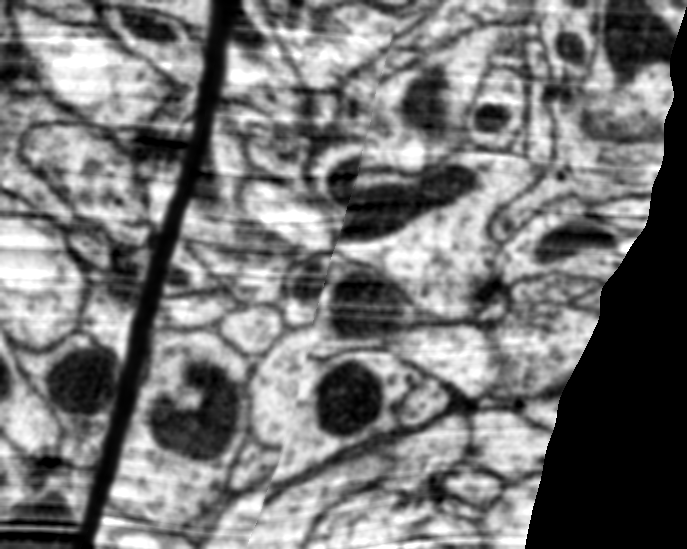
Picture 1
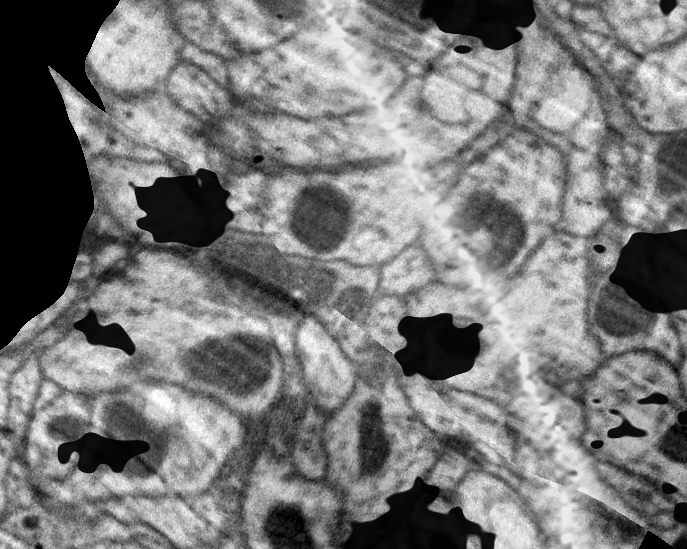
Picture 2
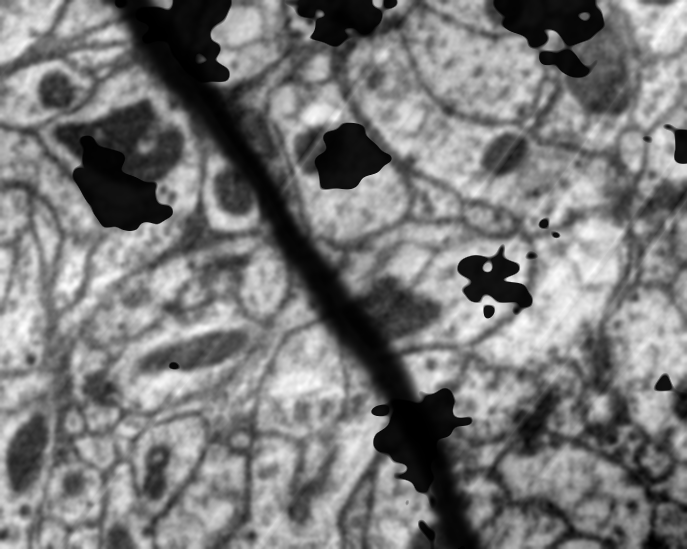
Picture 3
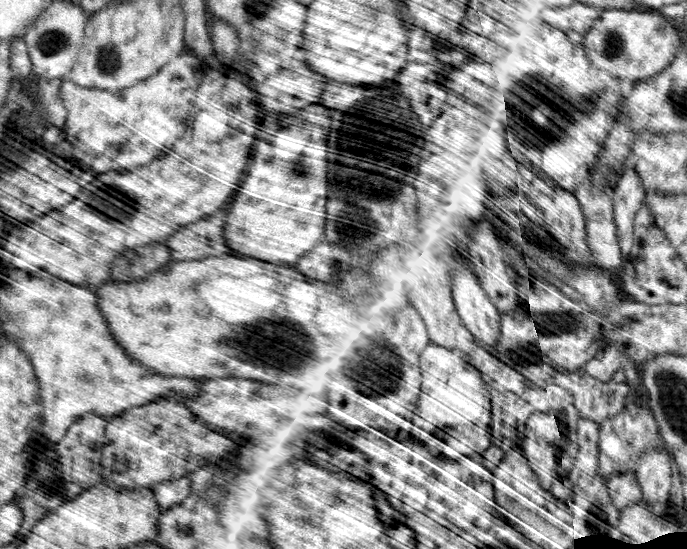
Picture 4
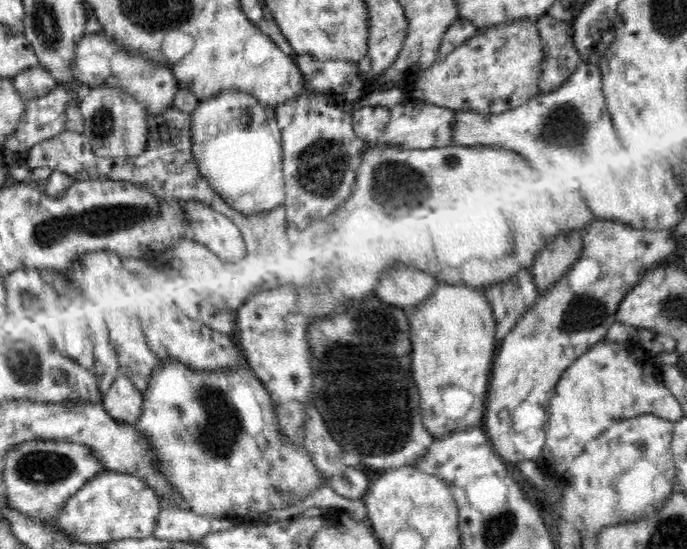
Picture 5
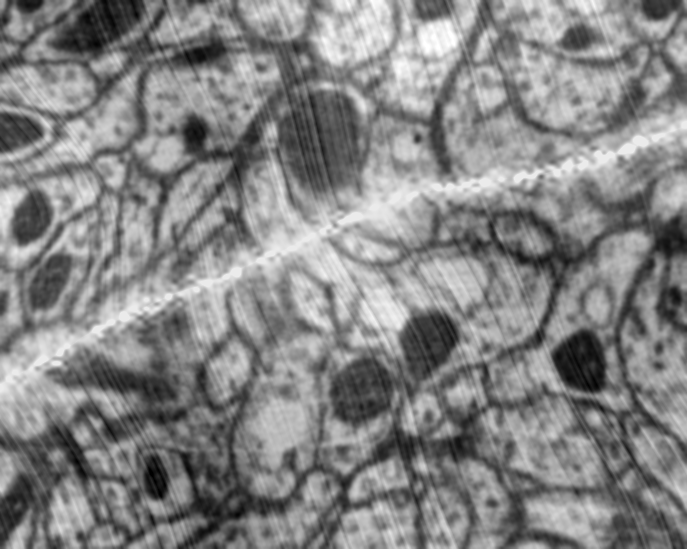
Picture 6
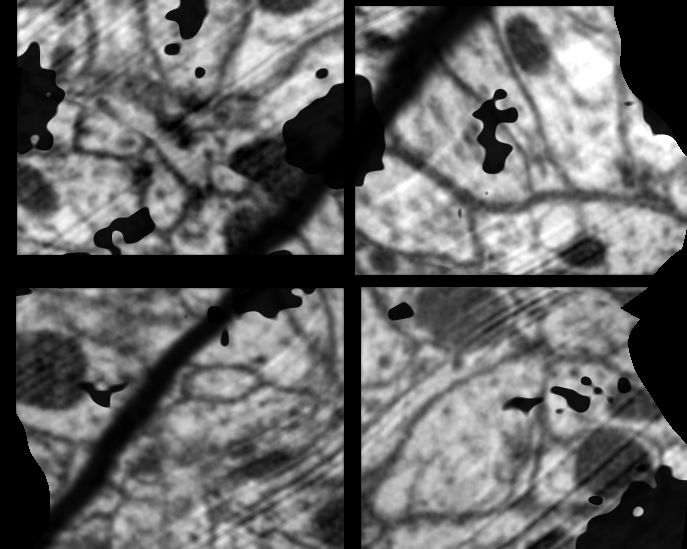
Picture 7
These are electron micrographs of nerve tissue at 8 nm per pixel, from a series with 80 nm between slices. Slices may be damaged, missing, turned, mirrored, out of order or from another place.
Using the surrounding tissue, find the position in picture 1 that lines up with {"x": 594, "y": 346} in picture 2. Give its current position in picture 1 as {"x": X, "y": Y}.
{"x": 103, "y": 331}

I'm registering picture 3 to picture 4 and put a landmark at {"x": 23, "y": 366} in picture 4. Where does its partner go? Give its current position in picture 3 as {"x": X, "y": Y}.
{"x": 611, "y": 302}

